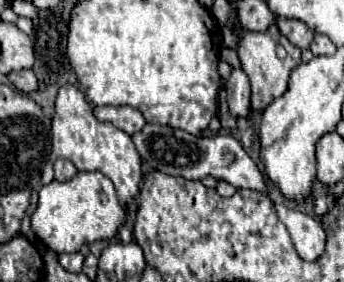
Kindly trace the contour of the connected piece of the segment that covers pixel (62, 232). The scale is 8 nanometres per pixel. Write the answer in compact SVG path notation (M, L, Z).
M77 172L71 180L53 180L39 190L39 202L31 214L31 228L37 238L53 252L77 252L95 240L113 238L125 222L125 210L119 206L111 180L99 172Z

